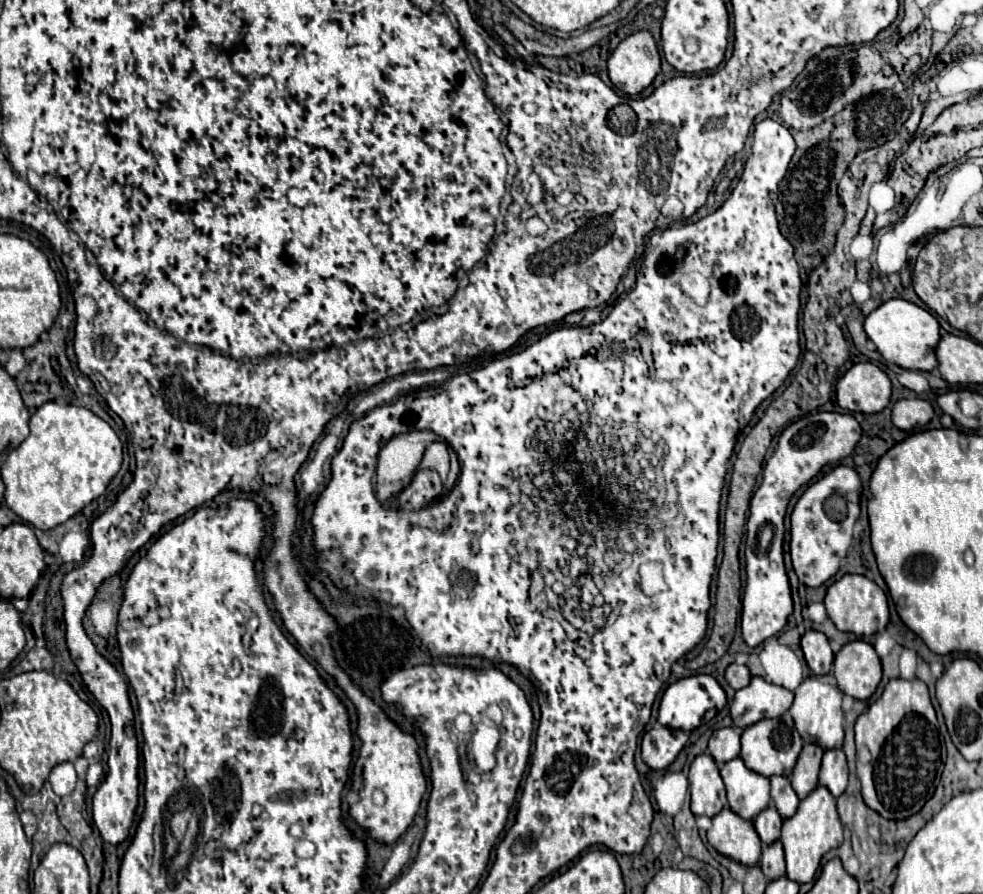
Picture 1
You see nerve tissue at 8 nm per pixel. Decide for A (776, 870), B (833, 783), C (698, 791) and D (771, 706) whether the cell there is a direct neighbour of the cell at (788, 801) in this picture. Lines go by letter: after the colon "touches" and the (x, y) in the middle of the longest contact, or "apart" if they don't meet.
A: apart
B: apart
C: apart
D: apart

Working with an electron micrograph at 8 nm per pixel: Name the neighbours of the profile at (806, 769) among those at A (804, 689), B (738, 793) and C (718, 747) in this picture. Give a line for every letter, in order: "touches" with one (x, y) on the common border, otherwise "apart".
A: touches (815, 745)
B: apart
C: apart

